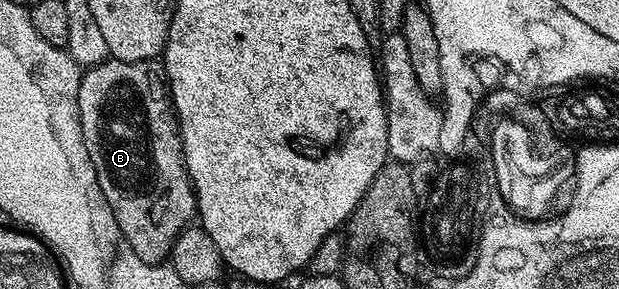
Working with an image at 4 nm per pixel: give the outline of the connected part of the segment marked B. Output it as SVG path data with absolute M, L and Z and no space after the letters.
M112 59L88 66L81 74L77 110L81 116L87 155L91 155L99 187L123 231L126 243L135 255L139 255L139 259L161 263L172 254L177 236L194 220L197 196L193 194L193 184L189 182L185 166L185 152L181 150L181 131L173 111L173 98L169 96L162 70L153 67L148 61Z

